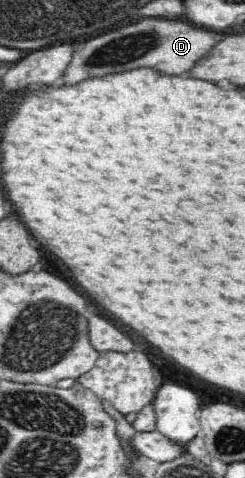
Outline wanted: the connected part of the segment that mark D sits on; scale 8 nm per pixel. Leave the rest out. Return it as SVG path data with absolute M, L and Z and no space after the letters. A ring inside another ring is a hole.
M143 18L131 26L123 26L119 30L111 30L103 36L77 44L72 62L60 82L75 84L88 76L101 76L143 66L157 68L165 74L180 75L182 72L193 71L218 42L219 34L213 29L205 29L183 20Z

